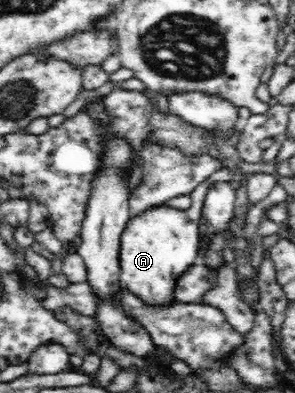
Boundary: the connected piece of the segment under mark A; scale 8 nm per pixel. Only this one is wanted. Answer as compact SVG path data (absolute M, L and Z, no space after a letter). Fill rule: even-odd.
M220 165L219 170L210 174L190 193L192 199L190 208L191 210L195 208L195 218L191 210L177 210L165 205L165 202L161 205L152 205L139 214L131 215L121 234L119 254L121 285L135 294L138 299L145 301L147 305L174 303L175 278L181 276L186 268L193 266L202 251L199 247L199 220L202 217L202 207L209 188L219 181L238 185L245 177L240 169L232 171Z

